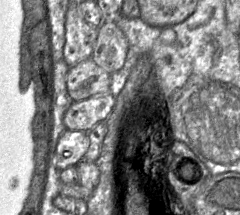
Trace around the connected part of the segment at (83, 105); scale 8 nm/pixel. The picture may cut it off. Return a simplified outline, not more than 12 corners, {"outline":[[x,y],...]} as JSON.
{"outline":[[112,93],[73,101],[66,129],[89,132],[106,122]]}

